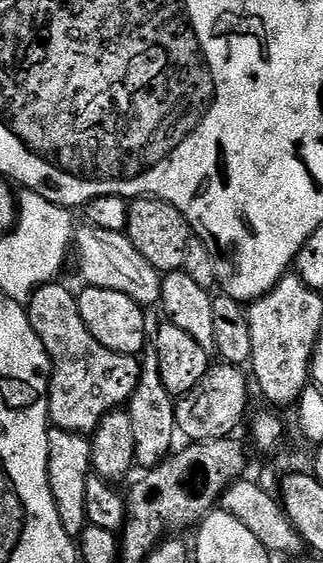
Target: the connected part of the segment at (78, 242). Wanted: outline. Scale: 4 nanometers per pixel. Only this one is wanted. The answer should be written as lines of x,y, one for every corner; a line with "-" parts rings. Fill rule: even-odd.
92,225
76,228
75,251
81,254
81,275
90,287
99,289
115,289
115,293
127,293
142,307
149,309
151,305
161,302
162,276
145,260
143,253
135,249
128,234
111,233
107,229
99,229

